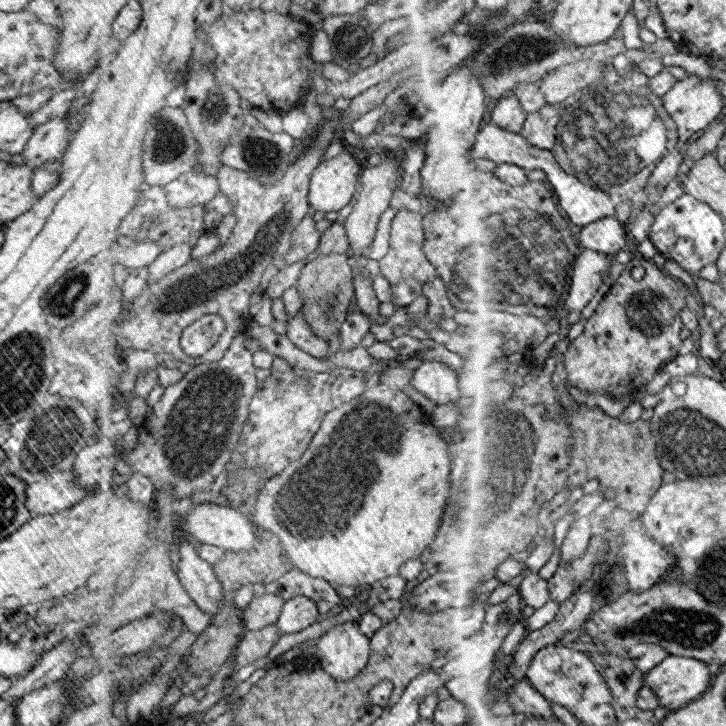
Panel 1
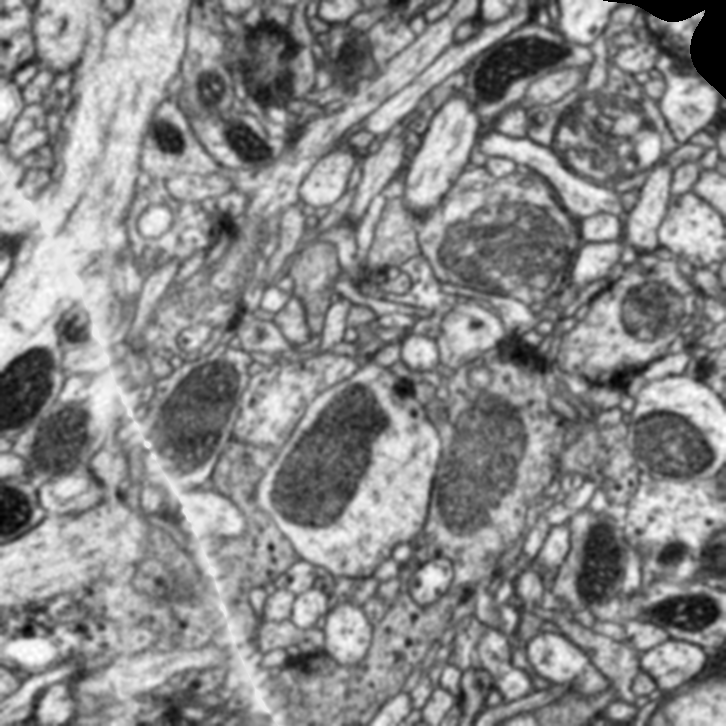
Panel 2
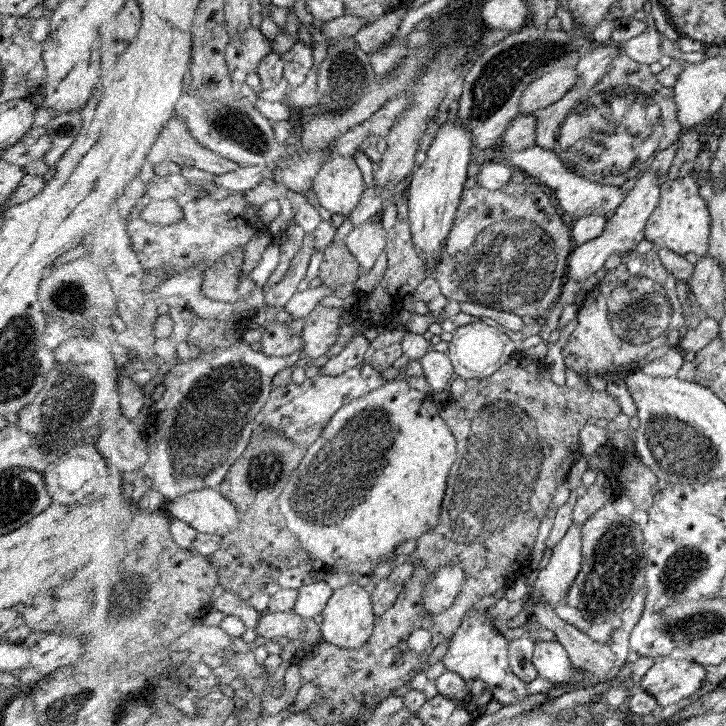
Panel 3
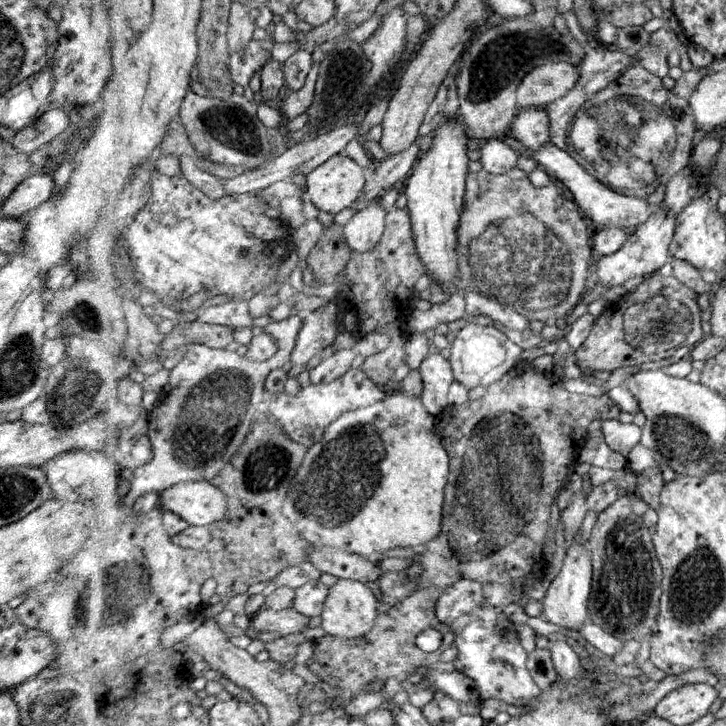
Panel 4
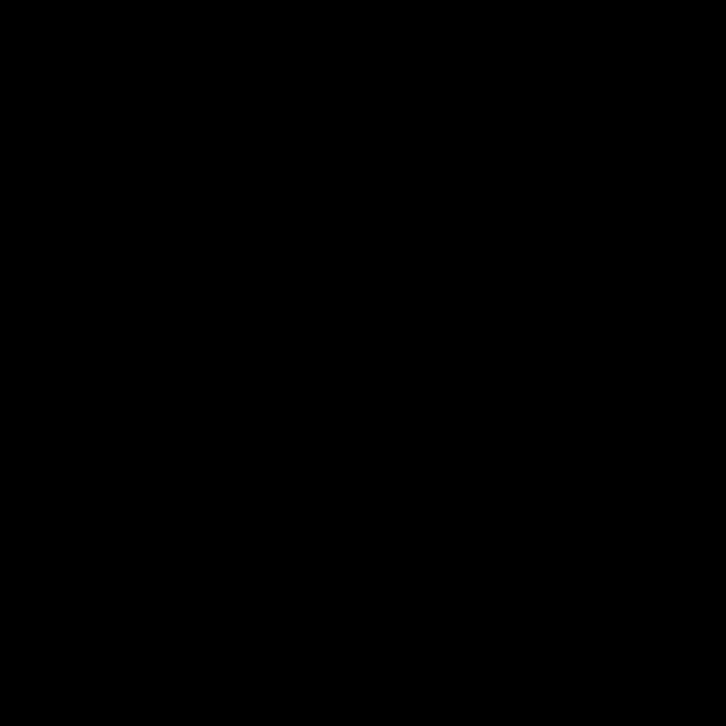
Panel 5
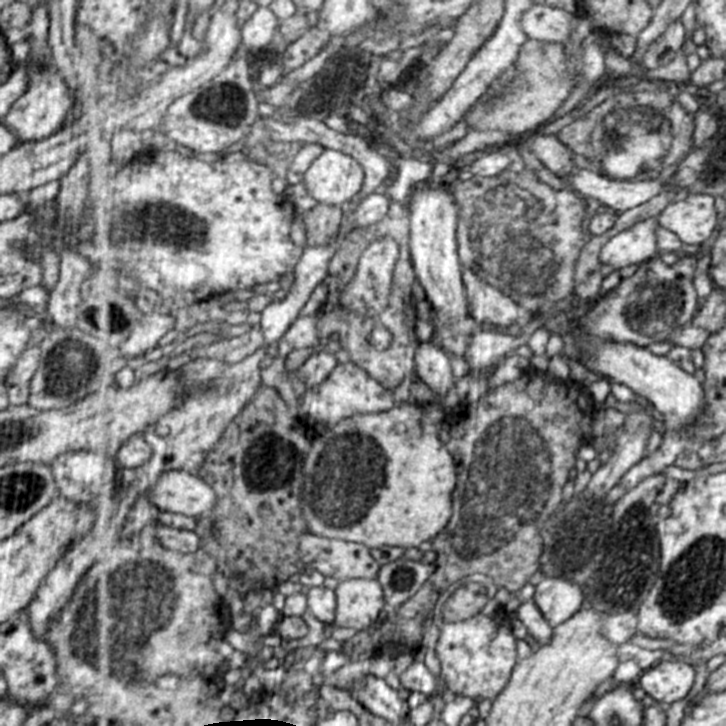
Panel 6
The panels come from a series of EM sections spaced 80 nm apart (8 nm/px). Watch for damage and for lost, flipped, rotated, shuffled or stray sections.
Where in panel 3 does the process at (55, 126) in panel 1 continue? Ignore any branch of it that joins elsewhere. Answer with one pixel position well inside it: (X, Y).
(33, 145)

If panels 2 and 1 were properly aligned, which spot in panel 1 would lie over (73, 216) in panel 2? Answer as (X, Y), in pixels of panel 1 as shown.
(73, 215)

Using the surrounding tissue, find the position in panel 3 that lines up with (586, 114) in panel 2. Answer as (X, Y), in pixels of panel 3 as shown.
(591, 111)

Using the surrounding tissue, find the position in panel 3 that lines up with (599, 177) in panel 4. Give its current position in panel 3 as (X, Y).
(584, 168)

